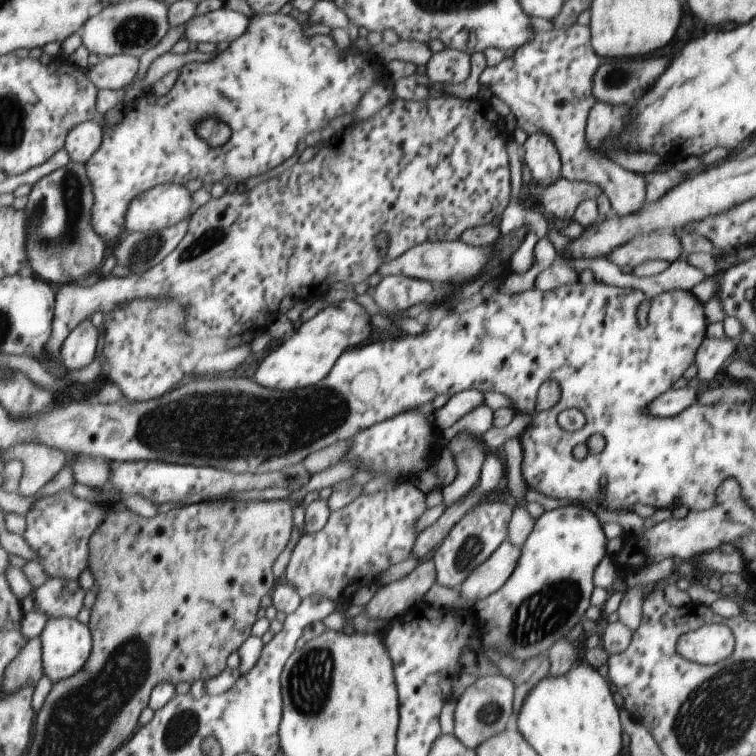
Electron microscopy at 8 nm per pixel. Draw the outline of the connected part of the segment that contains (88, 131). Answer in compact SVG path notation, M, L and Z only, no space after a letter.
M99 121L84 122L70 132L65 148L76 162L90 162L105 142L105 128Z

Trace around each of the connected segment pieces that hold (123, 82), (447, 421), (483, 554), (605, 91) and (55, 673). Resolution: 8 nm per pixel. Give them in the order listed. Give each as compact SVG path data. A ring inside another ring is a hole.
M126 53L105 57L96 65L87 67L89 77L99 89L119 90L134 82L140 70L140 57Z
M470 389L451 396L446 404L440 410L432 412L432 428L436 424L438 430L446 430L454 426L462 416L472 412L474 408L484 405L484 394L482 390Z
M494 498L491 502L478 503L470 512L466 512L466 516L462 516L462 520L457 522L448 533L448 536L440 543L437 554L437 582L440 586L454 588L459 586L469 578L469 574L477 570L489 556L505 542L508 536L508 525L513 515L514 507L506 501Z
M668 58L612 60L598 67L592 80L592 94L604 104L634 104L656 78L666 70Z
M52 616L48 628L42 634L44 642L45 673L54 685L61 680L77 675L89 663L94 650L94 633L90 624L83 624L78 618Z

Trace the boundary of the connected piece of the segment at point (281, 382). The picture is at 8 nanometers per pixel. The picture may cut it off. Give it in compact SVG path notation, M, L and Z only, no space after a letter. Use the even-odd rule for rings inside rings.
M354 299L340 301L321 310L308 322L303 322L294 335L274 348L257 368L254 378L265 388L296 391L320 383L341 358L344 348L360 344L368 332L368 311Z

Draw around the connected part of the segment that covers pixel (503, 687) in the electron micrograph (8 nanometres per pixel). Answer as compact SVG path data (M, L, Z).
M502 675L482 676L466 688L454 710L454 732L452 734L470 748L479 748L485 740L500 735L512 718L516 707L516 685Z

